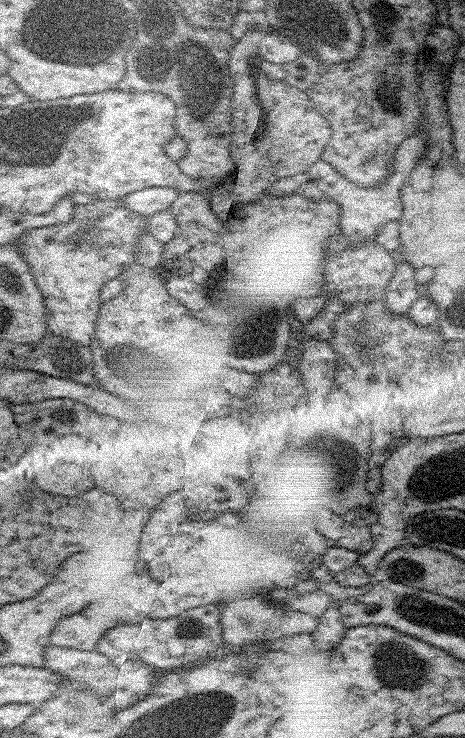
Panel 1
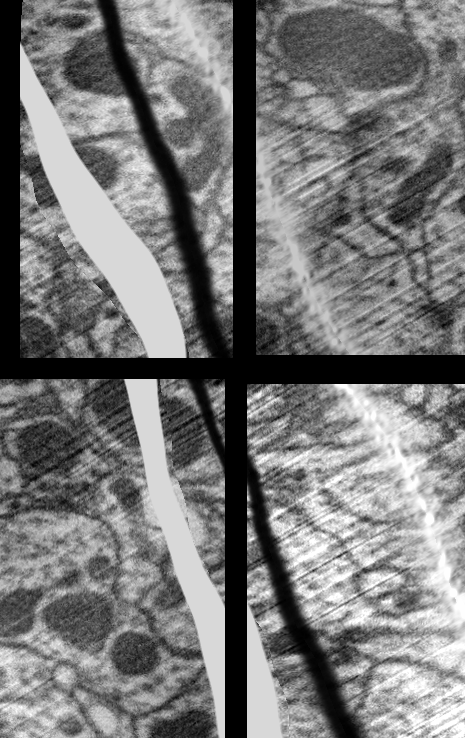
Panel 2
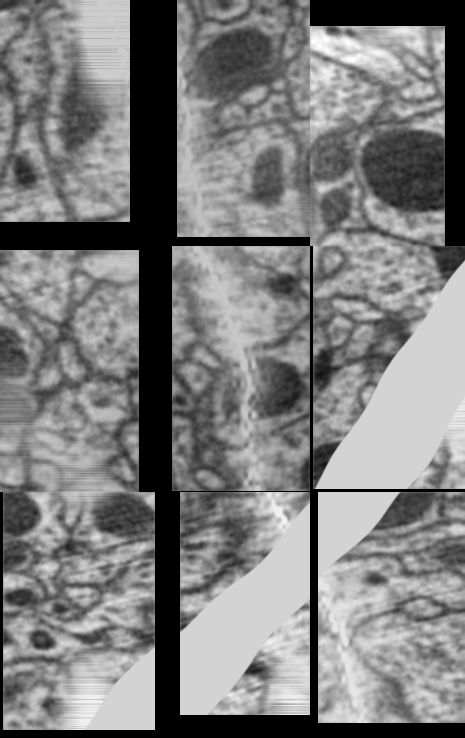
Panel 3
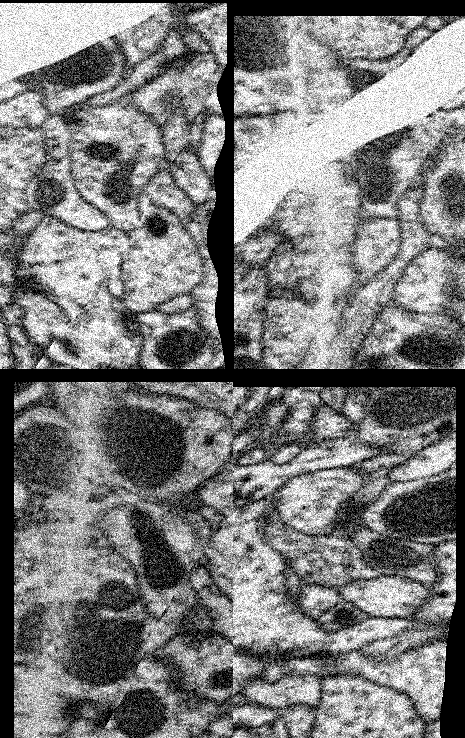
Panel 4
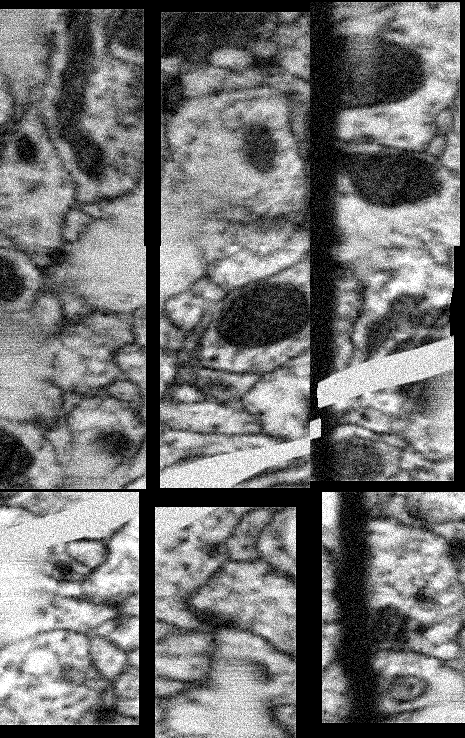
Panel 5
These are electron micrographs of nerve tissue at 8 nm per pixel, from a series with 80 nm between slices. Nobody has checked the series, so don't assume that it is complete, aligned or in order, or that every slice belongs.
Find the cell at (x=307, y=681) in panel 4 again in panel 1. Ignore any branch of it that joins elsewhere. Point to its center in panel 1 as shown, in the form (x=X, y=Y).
(x=245, y=621)

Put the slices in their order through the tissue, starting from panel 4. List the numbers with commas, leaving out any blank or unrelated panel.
4, 2, 5, 3, 1

